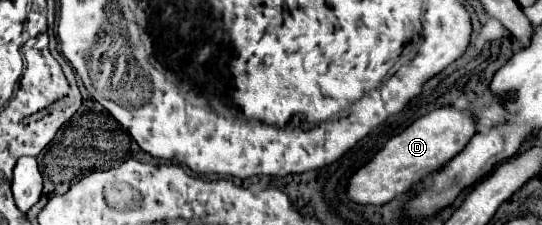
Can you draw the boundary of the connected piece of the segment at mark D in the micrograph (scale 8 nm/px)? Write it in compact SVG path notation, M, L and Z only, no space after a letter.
M451 106L437 108L409 124L401 134L389 138L367 164L351 174L345 192L355 204L385 204L449 162L461 148L465 148L473 134L475 122L469 112L459 112Z

